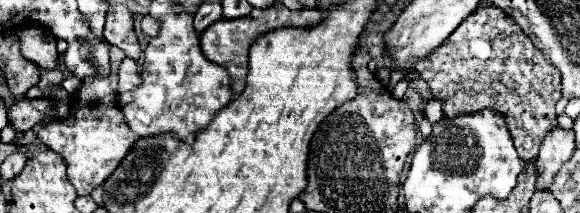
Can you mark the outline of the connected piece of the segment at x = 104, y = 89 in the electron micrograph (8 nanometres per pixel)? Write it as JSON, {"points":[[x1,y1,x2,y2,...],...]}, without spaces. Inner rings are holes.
{"points":[[113,70,109,76,87,76,75,96,77,98,71,108,75,114,63,122,53,120,39,130,39,138,45,140,51,150,61,154,67,164,69,182,79,196,85,196,103,180,107,180,109,172,119,166,137,136,125,124,121,110,117,110,117,74]]}

